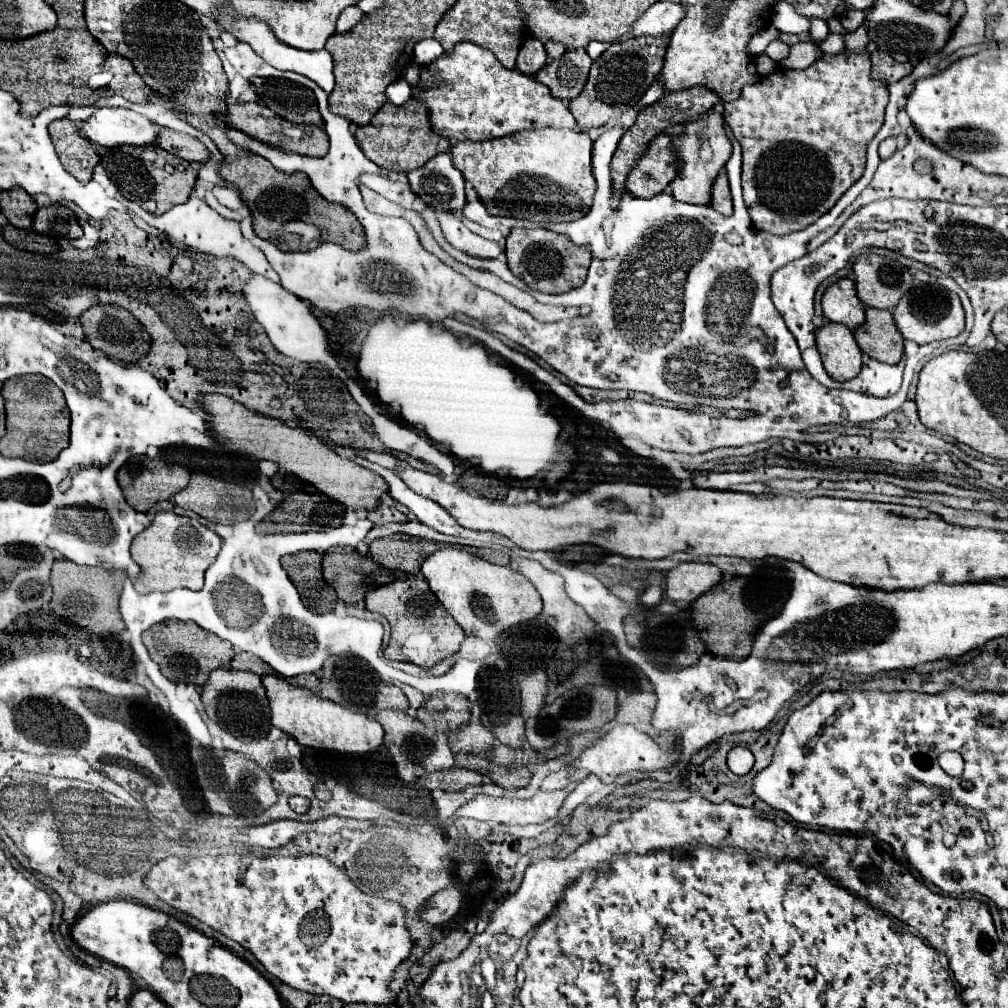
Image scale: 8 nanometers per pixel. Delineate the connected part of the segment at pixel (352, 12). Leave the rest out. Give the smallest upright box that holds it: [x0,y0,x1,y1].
[335,6,363,34]

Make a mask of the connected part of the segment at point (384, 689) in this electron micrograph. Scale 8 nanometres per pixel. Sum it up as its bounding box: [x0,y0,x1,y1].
[321,656,409,716]

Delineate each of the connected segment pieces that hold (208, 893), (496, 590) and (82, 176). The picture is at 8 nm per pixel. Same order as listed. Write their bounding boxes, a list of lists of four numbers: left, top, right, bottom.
[[145,856,413,1004],[421,548,541,640],[49,118,99,184]]

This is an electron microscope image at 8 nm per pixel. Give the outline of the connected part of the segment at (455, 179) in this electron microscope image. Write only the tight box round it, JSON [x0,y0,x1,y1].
[407,152,465,212]

